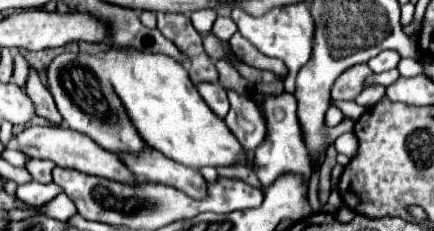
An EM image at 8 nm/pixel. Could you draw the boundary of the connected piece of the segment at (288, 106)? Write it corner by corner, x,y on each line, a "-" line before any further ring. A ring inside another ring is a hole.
282,93
280,97
270,97
264,101
266,111
266,123
268,123
268,135
262,141
262,145
254,151
254,173
260,179
264,187
272,185
278,177
292,173
302,175
304,179
310,175
310,155
308,147
304,143
304,133
300,127
300,121
296,117
296,99
290,93

